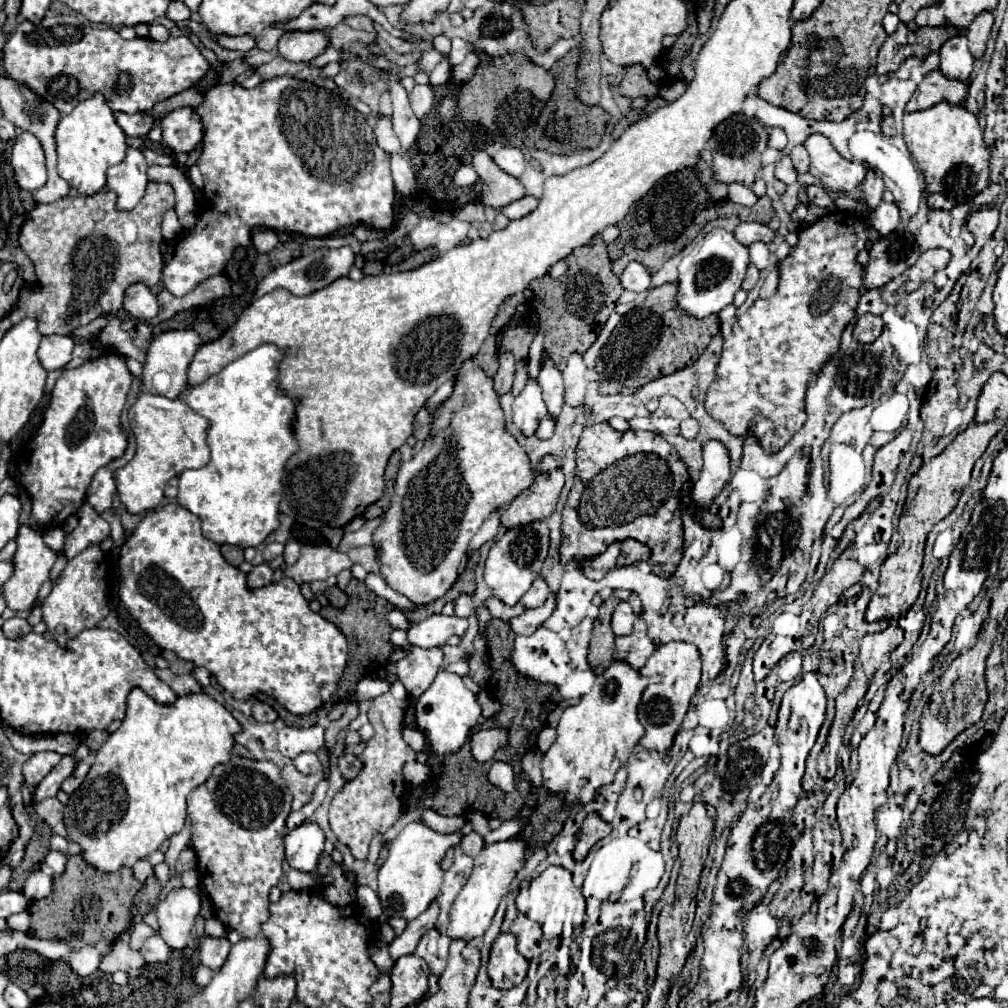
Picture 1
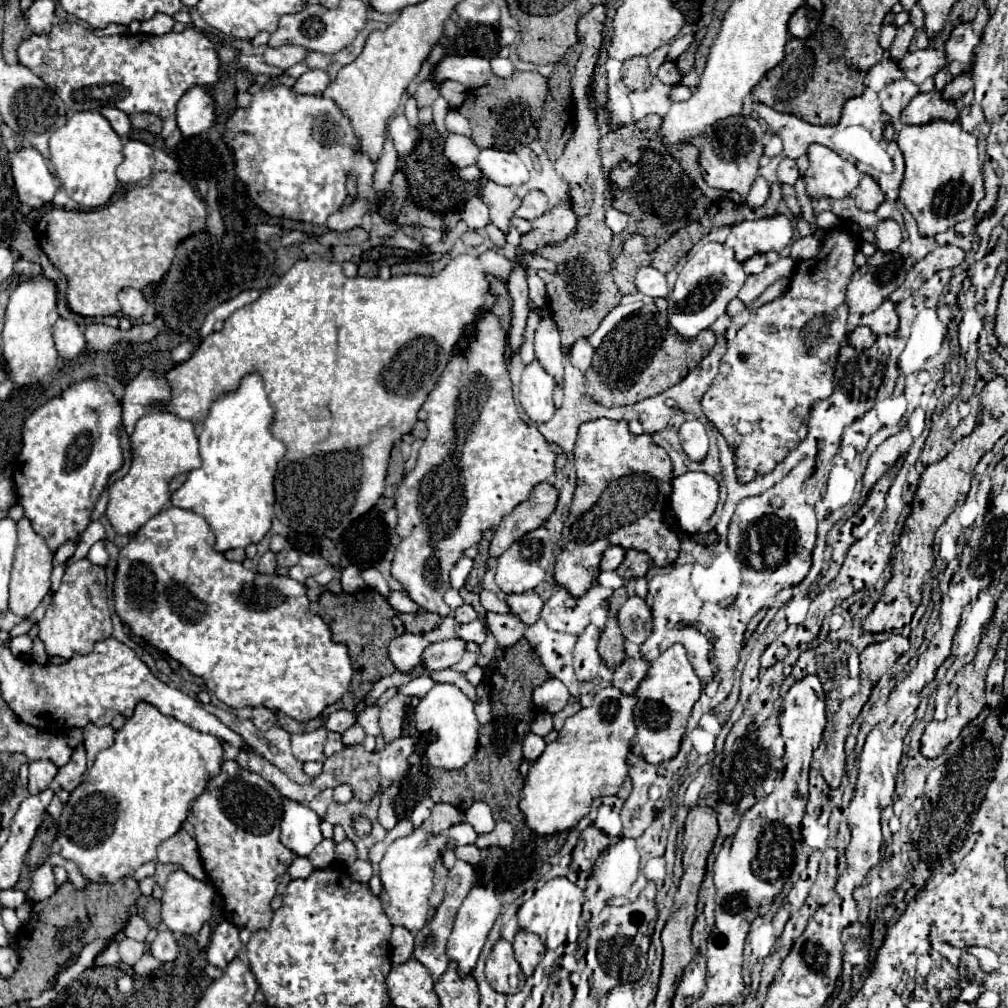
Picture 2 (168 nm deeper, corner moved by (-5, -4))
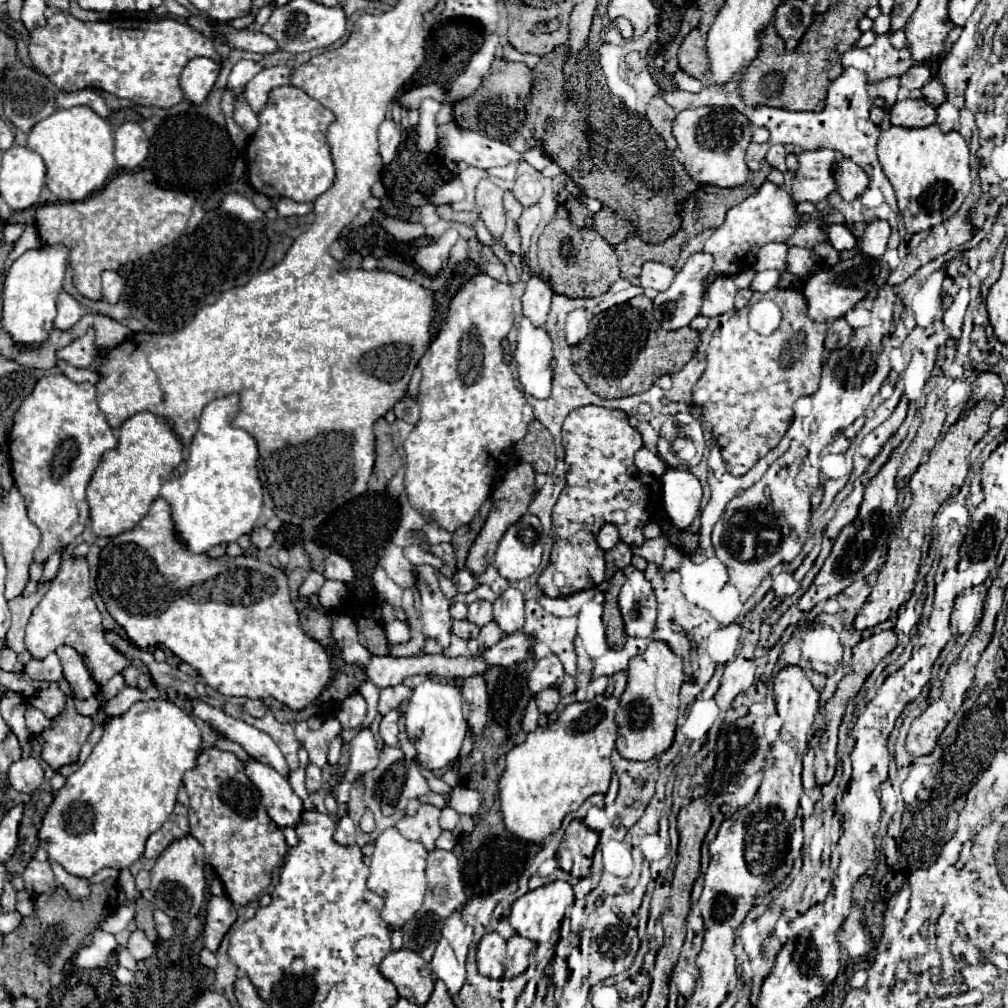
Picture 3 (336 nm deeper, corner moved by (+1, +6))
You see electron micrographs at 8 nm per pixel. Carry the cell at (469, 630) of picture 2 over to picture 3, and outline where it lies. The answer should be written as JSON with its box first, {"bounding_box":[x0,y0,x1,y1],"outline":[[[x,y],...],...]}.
{"bounding_box":[468,602,492,628],"outline":[[[474,602],[468,606],[468,622],[474,622],[478,628],[492,620],[492,604],[490,602]]]}

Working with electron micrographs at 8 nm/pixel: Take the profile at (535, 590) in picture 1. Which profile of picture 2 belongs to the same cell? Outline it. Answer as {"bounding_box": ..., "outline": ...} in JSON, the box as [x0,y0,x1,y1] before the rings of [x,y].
{"bounding_box":[506,592,544,626],"outline":[[[522,592],[522,594],[510,594],[506,600],[510,614],[518,616],[526,626],[532,626],[538,616],[540,616],[540,608],[544,606],[544,602],[540,600],[540,596],[536,592]]]}

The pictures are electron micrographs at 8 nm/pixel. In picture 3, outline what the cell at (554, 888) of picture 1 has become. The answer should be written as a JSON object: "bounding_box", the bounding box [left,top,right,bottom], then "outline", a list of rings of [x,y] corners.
{"bounding_box":[510,880,574,944],"outline":[[[554,880],[550,884],[544,884],[536,890],[530,890],[526,892],[524,896],[520,896],[514,904],[512,904],[512,912],[510,912],[510,924],[512,928],[524,936],[524,938],[530,938],[538,944],[542,942],[548,942],[552,938],[552,934],[556,934],[560,930],[560,924],[562,924],[562,918],[566,914],[566,910],[574,904],[574,892],[572,892],[572,886],[564,880]]]}

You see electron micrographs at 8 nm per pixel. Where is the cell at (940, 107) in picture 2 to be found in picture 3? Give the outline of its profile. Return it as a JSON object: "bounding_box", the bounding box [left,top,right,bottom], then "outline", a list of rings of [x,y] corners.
{"bounding_box":[890,98,936,128],"outline":[[[906,98],[892,106],[890,120],[896,126],[922,128],[936,122],[936,108],[924,98]]]}

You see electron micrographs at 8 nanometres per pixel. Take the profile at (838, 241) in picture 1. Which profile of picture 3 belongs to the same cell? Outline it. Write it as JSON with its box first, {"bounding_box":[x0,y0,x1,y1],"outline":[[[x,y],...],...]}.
{"bounding_box":[694,286,826,476],"outline":[[[798,286],[790,288],[772,288],[770,292],[754,292],[750,302],[758,302],[762,298],[774,300],[782,310],[782,324],[770,336],[760,336],[748,326],[748,306],[738,310],[726,324],[722,324],[708,346],[706,354],[706,370],[702,378],[694,386],[694,404],[702,408],[704,424],[710,428],[716,444],[722,450],[722,458],[726,470],[732,476],[744,476],[760,458],[764,458],[786,434],[794,416],[794,402],[800,396],[814,394],[818,390],[818,382],[822,378],[822,360],[824,360],[824,338],[826,338],[826,322],[814,322],[808,318],[806,298]]]}

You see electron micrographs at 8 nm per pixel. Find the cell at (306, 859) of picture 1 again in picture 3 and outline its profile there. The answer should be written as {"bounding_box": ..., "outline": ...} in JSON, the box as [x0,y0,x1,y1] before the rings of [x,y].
{"bounding_box":[246,760,304,828],"outline":[[[256,760],[246,764],[246,774],[260,790],[262,804],[278,828],[296,828],[302,824],[304,804],[282,774]]]}

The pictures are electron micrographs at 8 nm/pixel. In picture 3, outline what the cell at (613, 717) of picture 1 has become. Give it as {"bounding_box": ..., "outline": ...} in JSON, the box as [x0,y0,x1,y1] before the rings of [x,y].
{"bounding_box":[500,696,618,842],"outline":[[[596,696],[590,702],[574,702],[562,710],[550,732],[530,732],[526,742],[514,746],[506,756],[506,770],[500,778],[500,802],[506,828],[530,842],[544,842],[554,834],[568,812],[592,794],[606,794],[614,772],[610,754],[618,736],[614,696]]]}

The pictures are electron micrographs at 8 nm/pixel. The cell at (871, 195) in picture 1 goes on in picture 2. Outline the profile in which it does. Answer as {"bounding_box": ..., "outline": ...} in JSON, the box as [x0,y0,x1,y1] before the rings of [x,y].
{"bounding_box":[854,176,884,212],"outline":[[[862,176],[858,188],[856,188],[856,194],[854,194],[854,200],[856,200],[856,206],[860,210],[866,210],[866,212],[874,212],[882,200],[884,200],[884,194],[880,192],[880,186],[872,180],[872,176]]]}

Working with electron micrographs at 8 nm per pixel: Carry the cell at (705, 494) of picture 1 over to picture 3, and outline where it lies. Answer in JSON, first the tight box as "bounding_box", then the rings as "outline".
{"bounding_box":[662,468,702,530],"outline":[[[668,468],[662,476],[664,510],[678,530],[686,530],[700,510],[702,484],[684,468]]]}

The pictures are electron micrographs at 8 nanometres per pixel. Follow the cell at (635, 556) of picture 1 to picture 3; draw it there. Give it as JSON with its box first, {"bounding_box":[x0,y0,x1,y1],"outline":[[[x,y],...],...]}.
{"bounding_box":[606,542,632,574],"outline":[[[618,542],[618,546],[614,546],[612,550],[606,552],[606,570],[610,574],[618,572],[618,570],[624,570],[626,566],[632,564],[632,548],[626,546],[624,542]]]}

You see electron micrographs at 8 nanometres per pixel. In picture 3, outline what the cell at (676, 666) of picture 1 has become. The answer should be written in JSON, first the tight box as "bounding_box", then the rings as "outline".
{"bounding_box":[616,642,686,760],"outline":[[[650,642],[644,654],[634,656],[628,666],[628,686],[620,696],[620,708],[616,722],[620,724],[616,750],[628,760],[650,760],[662,754],[674,742],[676,714],[678,714],[678,690],[684,684],[686,674],[682,658],[670,650],[666,642]]]}

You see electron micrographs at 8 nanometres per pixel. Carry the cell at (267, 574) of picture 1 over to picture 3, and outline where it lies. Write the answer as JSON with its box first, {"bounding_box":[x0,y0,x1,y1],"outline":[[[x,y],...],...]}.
{"bounding_box":[250,528,274,550],"outline":[[[258,528],[258,530],[254,530],[252,534],[250,534],[250,538],[252,538],[252,544],[258,548],[258,550],[266,550],[266,548],[270,548],[272,546],[272,542],[274,542],[274,534],[268,530],[268,528]]]}

